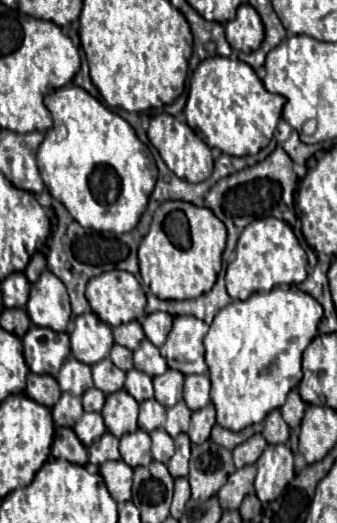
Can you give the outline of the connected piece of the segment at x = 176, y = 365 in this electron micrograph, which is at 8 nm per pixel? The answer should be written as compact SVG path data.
M194 315L174 317L172 331L168 333L166 343L160 347L162 357L166 357L172 369L182 371L184 375L206 373L208 365L204 361L202 339L208 331L208 323Z

